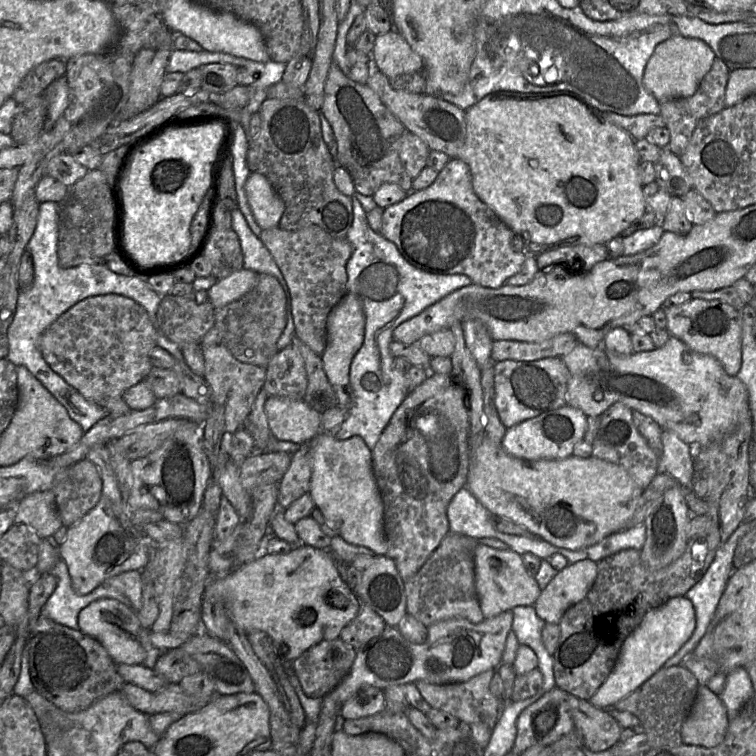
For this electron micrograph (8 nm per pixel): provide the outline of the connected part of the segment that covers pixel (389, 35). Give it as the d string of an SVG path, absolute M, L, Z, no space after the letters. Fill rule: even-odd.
M395 29L376 35L371 59L389 79L402 74L422 72L424 68L422 57Z

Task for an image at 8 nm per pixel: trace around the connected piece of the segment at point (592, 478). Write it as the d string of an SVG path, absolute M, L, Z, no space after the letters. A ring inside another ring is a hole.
M485 435L483 439L472 452L470 457L470 465L466 481L467 488L474 494L474 496L482 503L482 505L492 514L507 518L514 523L523 526L538 538L553 544L555 546L566 548L569 550L579 550L588 546L594 545L604 539L605 537L624 530L629 524L634 515L636 506L644 490L639 488L634 482L627 470L615 463L590 456L588 459L577 458L573 455L564 459L542 459L542 460L525 460L509 455L504 451L501 444L494 443Z

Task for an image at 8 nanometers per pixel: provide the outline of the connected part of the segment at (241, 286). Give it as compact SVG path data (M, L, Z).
M252 270L235 271L226 278L220 279L208 290L208 299L215 309L222 308L252 290L258 278L259 274Z

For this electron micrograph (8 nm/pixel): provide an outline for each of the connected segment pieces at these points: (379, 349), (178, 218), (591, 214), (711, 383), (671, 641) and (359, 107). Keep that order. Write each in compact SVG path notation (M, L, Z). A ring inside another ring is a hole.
M353 195L353 222L346 239L353 247L353 253L347 262L347 293L354 294L361 302L365 314L365 334L361 348L355 354L350 367L350 383L354 400L347 411L347 416L335 433L339 440L347 440L353 436L363 438L373 451L379 438L390 422L392 415L402 404L410 390L406 375L394 367L394 356L390 351L393 331L404 321L418 315L429 306L435 304L450 293L472 284L472 280L463 274L432 274L411 265L399 252L396 245L369 225L367 213L359 200Z
M219 123L199 126L175 126L159 138L141 146L135 153L122 181L125 205L124 245L144 268L165 266L190 250L191 223L210 186L216 149L223 134Z
M570 90L552 92L496 91L487 94L478 103L465 110L465 112L466 140L457 158L468 164L472 175L473 189L477 196L516 235L519 235L524 240L529 253L535 257L546 251L564 246L606 245L647 211L643 185L639 179L640 158L635 147L634 138L624 129L607 121L603 117L602 112L577 93Z
M671 335L664 346L652 351L622 356L608 352L603 345L589 348L577 344L562 359L569 371L567 405L581 410L587 417L600 416L614 403L623 403L632 412L638 411L661 427L673 430L694 447L704 447L722 438L751 418L749 395L744 384L736 376L728 375L717 359L693 351Z
M687 596L673 597L661 606L648 611L640 624L625 639L612 671L589 702L601 709L614 707L617 702L663 668L663 664L691 637L695 625L695 609Z
M332 62L324 87L321 110L327 118L337 141L337 159L352 177L355 190L373 196L384 183L412 191L413 179L402 165L399 156L401 138L406 128L367 85L349 79Z

